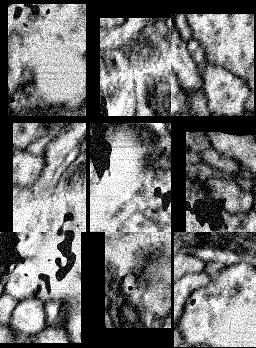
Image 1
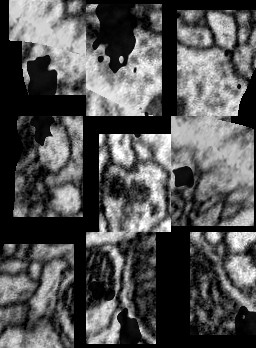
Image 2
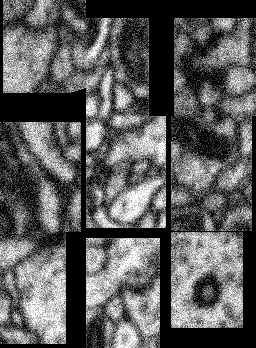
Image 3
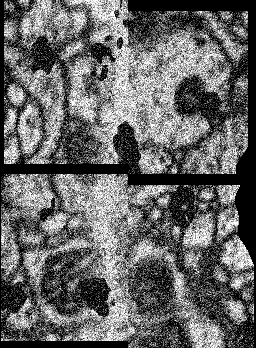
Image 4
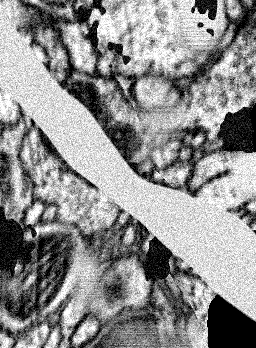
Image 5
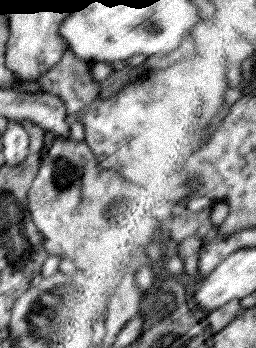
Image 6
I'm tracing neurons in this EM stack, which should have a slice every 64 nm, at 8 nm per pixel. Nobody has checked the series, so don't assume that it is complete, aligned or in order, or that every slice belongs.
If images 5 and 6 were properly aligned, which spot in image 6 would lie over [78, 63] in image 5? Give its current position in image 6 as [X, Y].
[56, 140]

